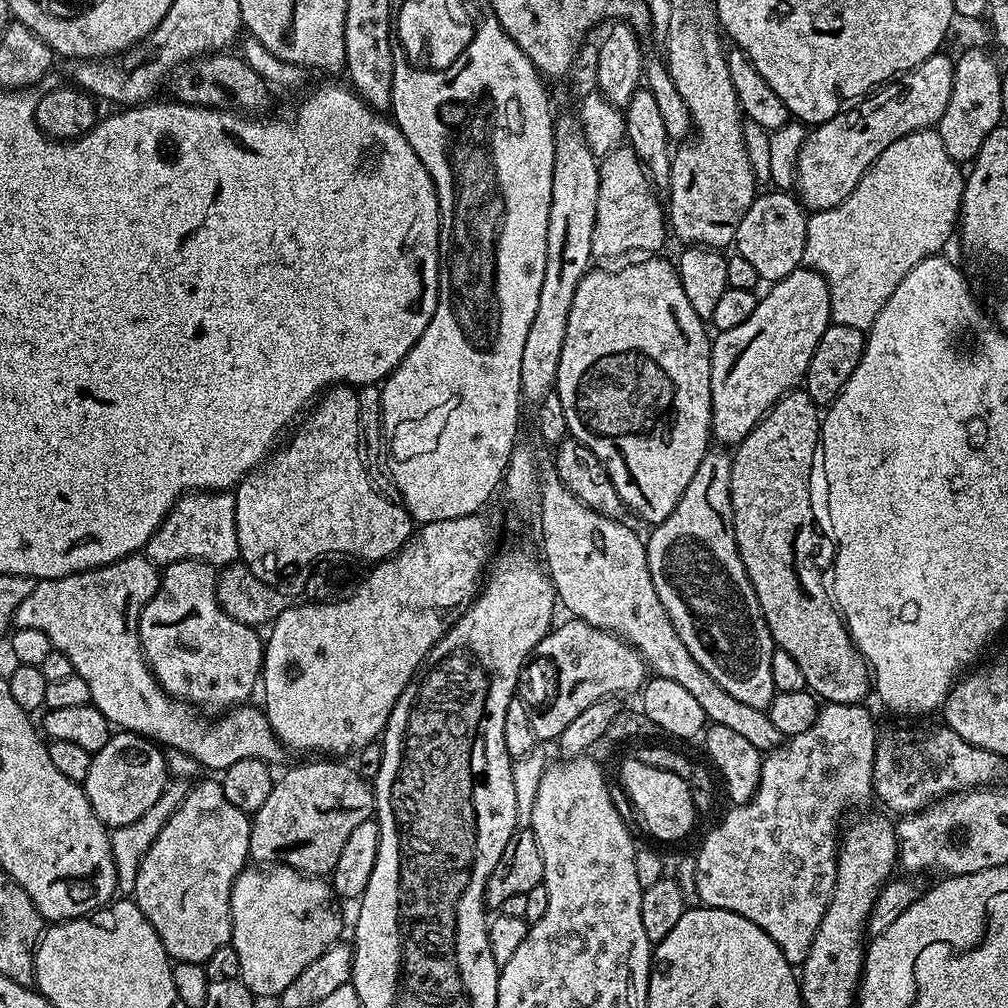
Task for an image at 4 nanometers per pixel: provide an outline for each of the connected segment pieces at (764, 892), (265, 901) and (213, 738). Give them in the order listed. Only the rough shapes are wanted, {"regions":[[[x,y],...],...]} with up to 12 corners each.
{"regions":[[[819,709],[704,836],[696,896],[803,965],[878,724]],[[248,866],[231,951],[277,997],[340,936],[323,879]],[[147,556],[38,580],[16,628],[46,634],[109,725],[216,774],[282,759],[263,707],[208,721],[140,645]]]}

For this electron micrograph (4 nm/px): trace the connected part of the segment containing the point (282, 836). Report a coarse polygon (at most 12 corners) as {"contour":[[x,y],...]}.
{"contour":[[304,764],[251,817],[249,857],[324,874],[366,819],[373,785],[355,767]]}

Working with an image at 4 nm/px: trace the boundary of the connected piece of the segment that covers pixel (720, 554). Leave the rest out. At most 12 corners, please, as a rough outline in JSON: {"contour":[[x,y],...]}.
{"contour":[[709,450],[646,536],[694,662],[764,710],[774,645]]}

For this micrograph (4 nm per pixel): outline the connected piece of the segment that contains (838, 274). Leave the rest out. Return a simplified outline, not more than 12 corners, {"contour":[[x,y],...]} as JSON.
{"contour":[[939,131],[809,215],[832,323],[871,328],[945,251],[965,179]]}

